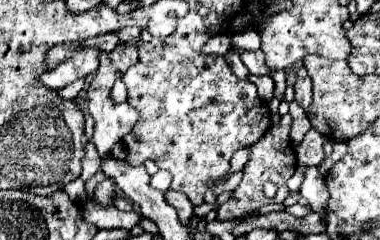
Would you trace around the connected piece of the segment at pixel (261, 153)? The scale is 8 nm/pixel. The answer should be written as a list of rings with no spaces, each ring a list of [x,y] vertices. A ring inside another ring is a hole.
[[[285,114],[277,126],[271,126],[269,132],[265,132],[265,136],[261,136],[261,140],[251,146],[251,158],[243,168],[243,172],[245,172],[243,180],[235,188],[235,194],[225,204],[219,206],[217,220],[221,220],[221,222],[223,220],[235,220],[239,216],[245,216],[247,210],[259,210],[265,204],[283,204],[283,200],[289,196],[289,188],[285,182],[293,176],[293,172],[297,168],[297,156],[295,156],[295,150],[291,146],[289,130],[291,130],[291,114]],[[267,182],[277,184],[279,190],[275,194],[275,198],[267,198],[263,194],[263,186]]]

